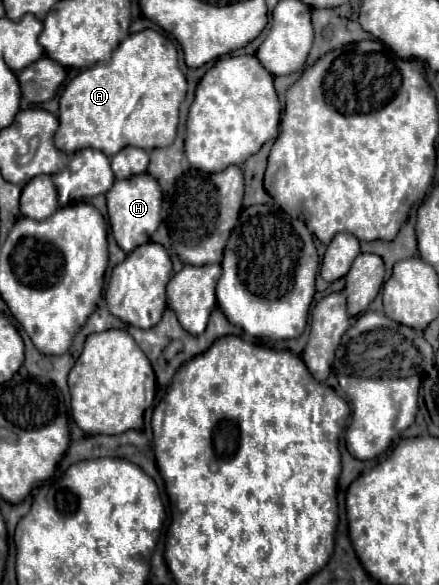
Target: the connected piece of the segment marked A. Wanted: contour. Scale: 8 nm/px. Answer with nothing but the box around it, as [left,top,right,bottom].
[55,30,187,156]

